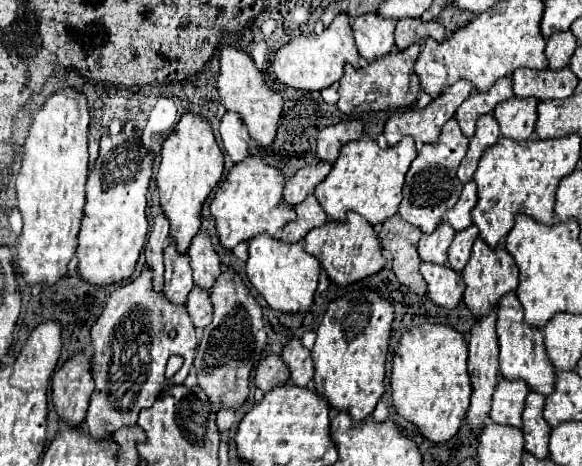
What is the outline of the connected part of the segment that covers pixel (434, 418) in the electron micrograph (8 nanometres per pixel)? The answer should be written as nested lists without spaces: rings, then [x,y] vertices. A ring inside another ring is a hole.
[[[420,324],[406,330],[392,358],[390,388],[394,410],[432,444],[448,442],[464,422],[472,394],[466,358],[464,336],[442,324]]]

